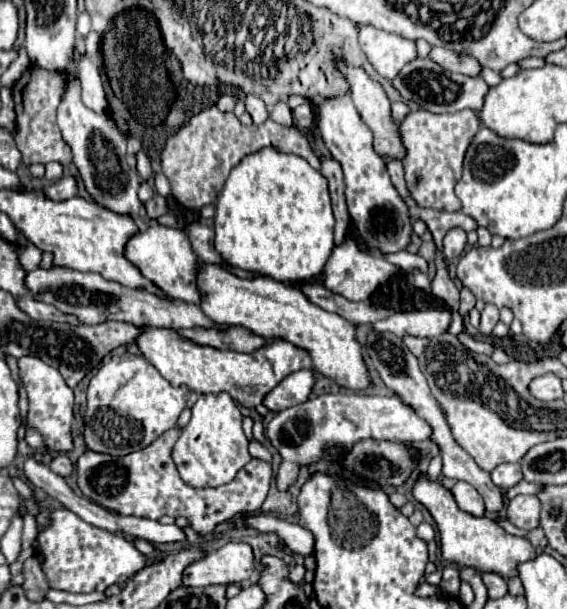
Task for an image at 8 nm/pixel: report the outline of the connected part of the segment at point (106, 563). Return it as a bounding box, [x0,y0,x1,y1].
[37,508,149,592]

